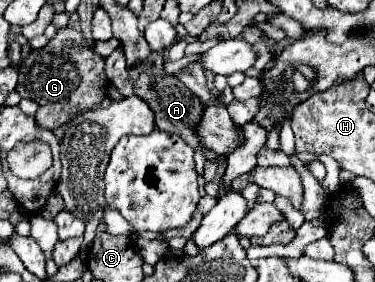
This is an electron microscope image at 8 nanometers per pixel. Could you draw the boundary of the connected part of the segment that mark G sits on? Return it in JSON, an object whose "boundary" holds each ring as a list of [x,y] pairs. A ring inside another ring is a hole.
{"boundary":[[[66,27],[66,31],[62,29],[46,47],[30,51],[30,55],[24,57],[16,91],[24,99],[32,99],[40,105],[36,113],[40,127],[58,129],[74,115],[100,105],[106,97],[106,87],[108,77],[104,75],[104,59],[86,45],[78,29]]]}

